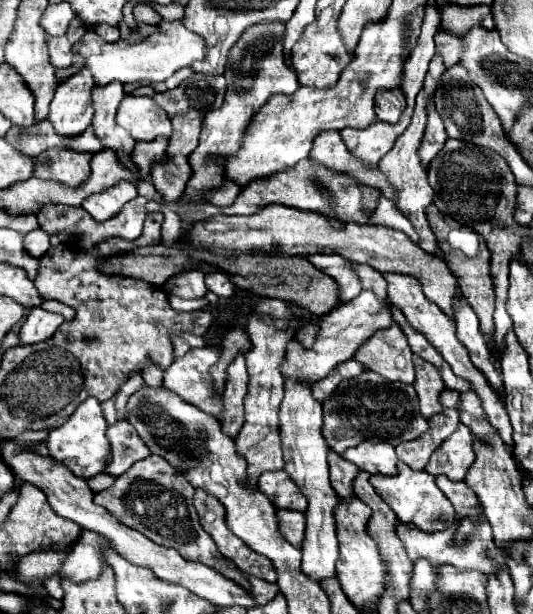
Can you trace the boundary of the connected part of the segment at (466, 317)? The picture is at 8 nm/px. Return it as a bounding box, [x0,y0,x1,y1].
[454,300,502,390]

